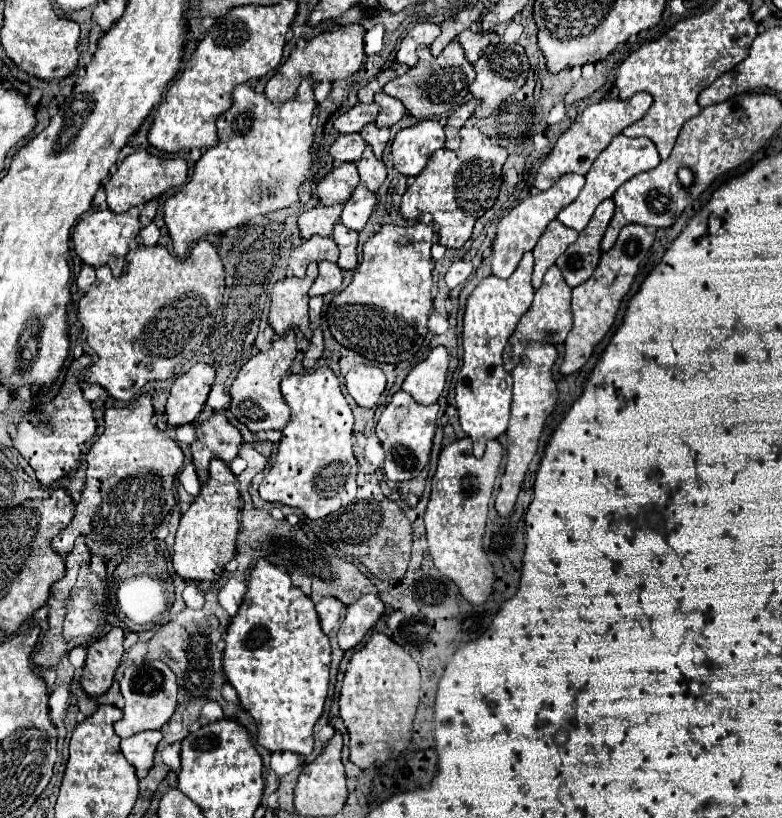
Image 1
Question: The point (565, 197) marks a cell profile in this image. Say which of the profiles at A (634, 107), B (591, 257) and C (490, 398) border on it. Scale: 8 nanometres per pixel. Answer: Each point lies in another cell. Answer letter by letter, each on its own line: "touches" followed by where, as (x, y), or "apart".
A: touches (560, 177)
B: apart
C: touches (513, 271)

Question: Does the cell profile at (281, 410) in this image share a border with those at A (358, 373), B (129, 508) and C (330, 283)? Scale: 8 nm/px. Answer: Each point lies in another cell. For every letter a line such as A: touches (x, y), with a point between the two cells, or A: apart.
A: apart
B: apart
C: apart

